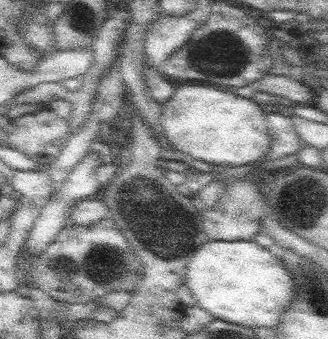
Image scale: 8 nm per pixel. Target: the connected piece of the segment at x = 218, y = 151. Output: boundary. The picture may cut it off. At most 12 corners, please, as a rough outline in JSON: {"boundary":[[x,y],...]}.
{"boundary":[[177,85],[161,124],[176,149],[240,167],[271,150],[267,110]]}

